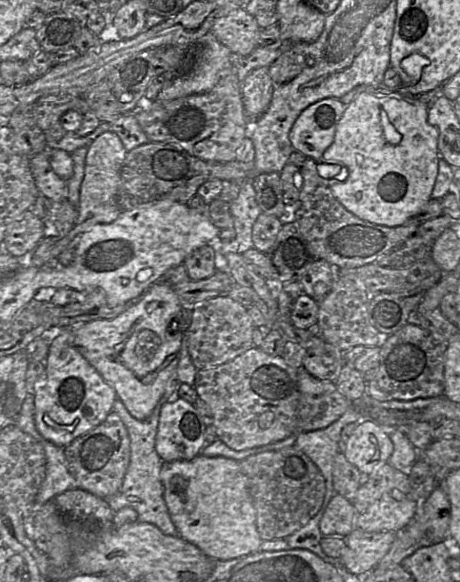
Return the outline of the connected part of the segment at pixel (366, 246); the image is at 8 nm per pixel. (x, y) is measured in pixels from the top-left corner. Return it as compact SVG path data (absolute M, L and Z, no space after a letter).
M306 158L300 172L302 187L298 203L288 214L282 215L281 222L294 222L317 259L327 261L335 269L355 268L375 263L382 255L415 235L421 221L417 216L395 227L377 225L362 220L348 211L332 194L330 181L324 173L331 172L325 163Z

